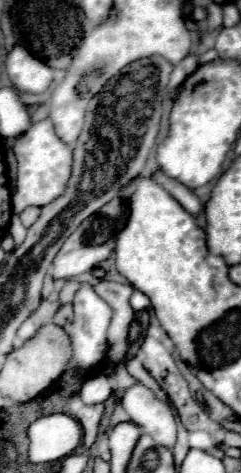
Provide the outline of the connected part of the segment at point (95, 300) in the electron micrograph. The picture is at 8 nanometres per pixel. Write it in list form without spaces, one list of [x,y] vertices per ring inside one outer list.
[[[82,284],[82,288],[74,296],[74,320],[66,328],[72,340],[72,360],[78,370],[88,370],[90,366],[96,366],[106,350],[108,350],[108,340],[106,340],[106,328],[112,318],[112,308],[92,290],[90,284]]]

